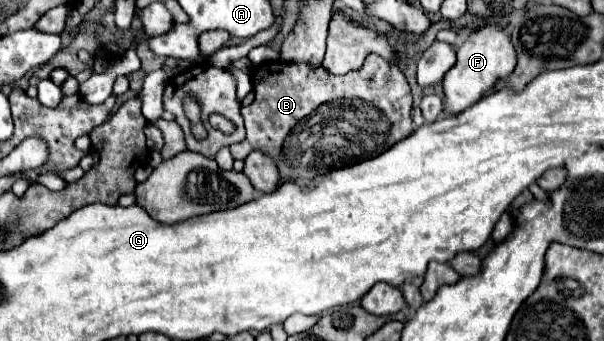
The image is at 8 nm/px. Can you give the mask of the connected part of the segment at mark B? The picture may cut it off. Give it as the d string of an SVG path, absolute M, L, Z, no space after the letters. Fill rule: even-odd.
M369 54L363 68L343 76L335 76L319 66L309 64L287 64L287 62L267 62L253 70L255 100L251 106L243 106L241 114L245 120L247 136L239 144L231 144L229 150L233 158L245 160L251 150L261 150L269 154L281 172L283 180L311 180L319 174L327 174L335 168L345 168L355 162L375 158L389 150L399 140L413 132L411 120L411 90L401 74L401 70L381 58L379 54Z

